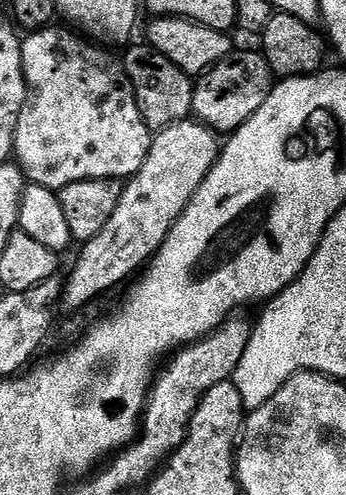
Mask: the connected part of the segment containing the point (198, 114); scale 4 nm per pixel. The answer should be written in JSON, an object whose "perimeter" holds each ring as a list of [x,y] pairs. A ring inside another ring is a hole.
{"perimeter":[[[233,51],[195,78],[192,117],[201,125],[216,130],[217,134],[231,135],[258,111],[258,107],[262,107],[262,103],[266,103],[273,84],[274,74],[263,52]]]}

